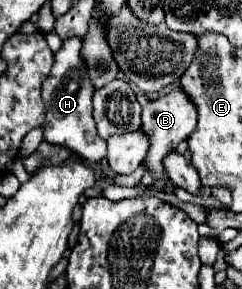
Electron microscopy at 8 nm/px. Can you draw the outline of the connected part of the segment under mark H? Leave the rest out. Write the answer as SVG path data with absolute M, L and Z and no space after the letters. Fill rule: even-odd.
M69 38L63 48L55 54L55 64L43 82L41 96L45 102L45 124L43 124L43 142L59 144L69 148L79 158L89 164L97 164L107 156L107 142L99 138L93 120L93 86L87 74L87 66L81 62L81 38Z

